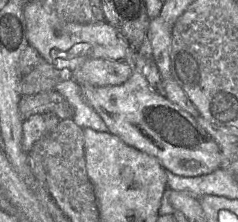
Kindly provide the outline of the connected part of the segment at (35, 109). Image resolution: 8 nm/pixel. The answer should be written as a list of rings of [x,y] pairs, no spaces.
[[[55,90],[21,96],[18,108],[23,120],[33,114],[46,112],[54,113],[60,120],[72,119],[74,114],[71,104]]]

